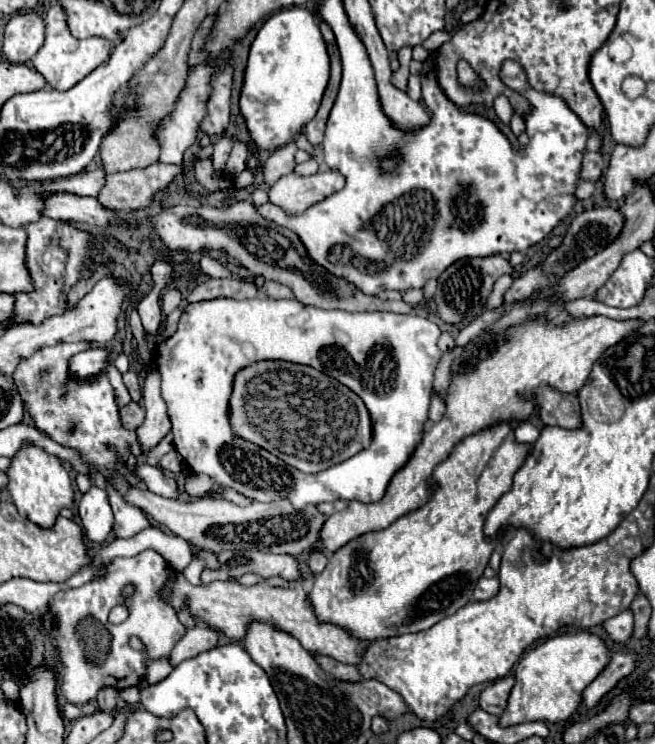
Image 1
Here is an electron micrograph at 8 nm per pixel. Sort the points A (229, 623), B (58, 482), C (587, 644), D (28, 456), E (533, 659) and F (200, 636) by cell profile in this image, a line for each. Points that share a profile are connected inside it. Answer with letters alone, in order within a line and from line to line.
A
B D
C E
F

